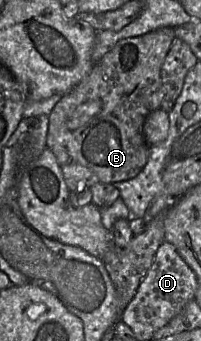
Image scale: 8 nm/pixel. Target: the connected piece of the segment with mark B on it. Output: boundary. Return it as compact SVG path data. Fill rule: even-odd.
M163 27L142 36L120 40L94 64L87 77L63 95L49 115L47 134L47 147L54 153L61 167L71 163L82 165L91 170L98 177L99 182L104 184L130 180L143 170L150 150L143 136L143 125L152 111L161 108L164 98L161 67L175 39L175 28ZM89 100L100 100L101 112L85 126L70 131L67 127L69 117L77 106Z

